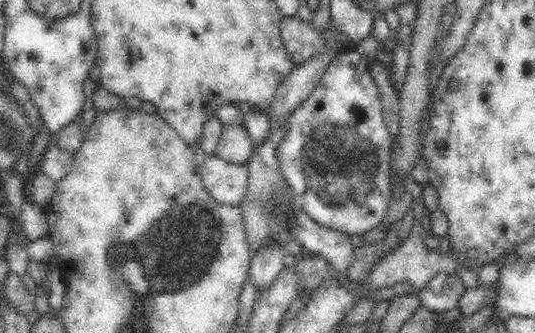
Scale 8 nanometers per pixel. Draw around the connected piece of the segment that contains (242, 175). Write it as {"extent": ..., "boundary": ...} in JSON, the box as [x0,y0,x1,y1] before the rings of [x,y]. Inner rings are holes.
{"extent":[200,153,248,205],"boundary":[[[214,153],[200,165],[202,183],[218,203],[238,205],[248,189],[248,165],[226,163]]]}

